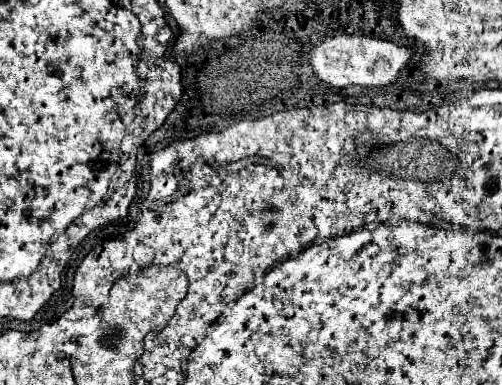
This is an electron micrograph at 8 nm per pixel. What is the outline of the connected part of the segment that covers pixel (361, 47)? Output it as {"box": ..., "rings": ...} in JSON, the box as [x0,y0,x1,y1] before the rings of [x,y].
{"box":[311,36,413,88],"rings":[[[335,36],[327,38],[323,44],[315,46],[311,52],[311,66],[315,74],[335,86],[335,88],[347,88],[347,86],[387,86],[397,80],[401,70],[409,64],[413,48],[397,46],[389,40],[377,40],[377,38],[365,38],[365,36]]]}

